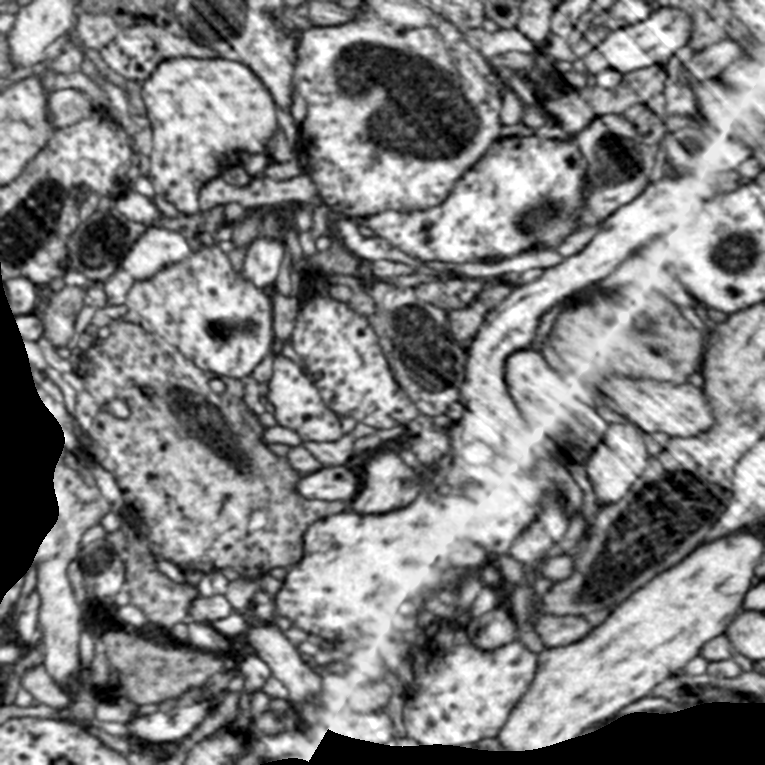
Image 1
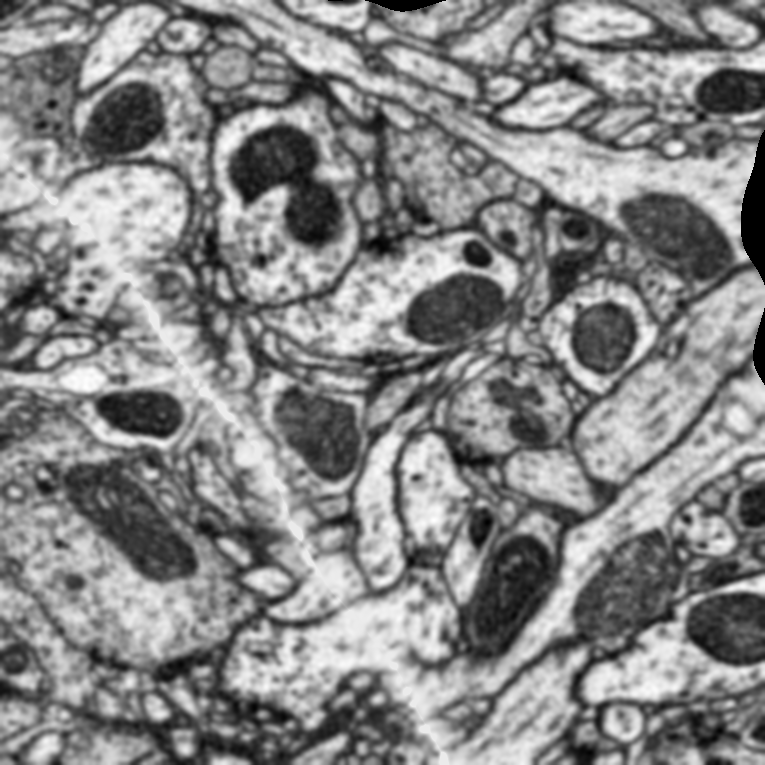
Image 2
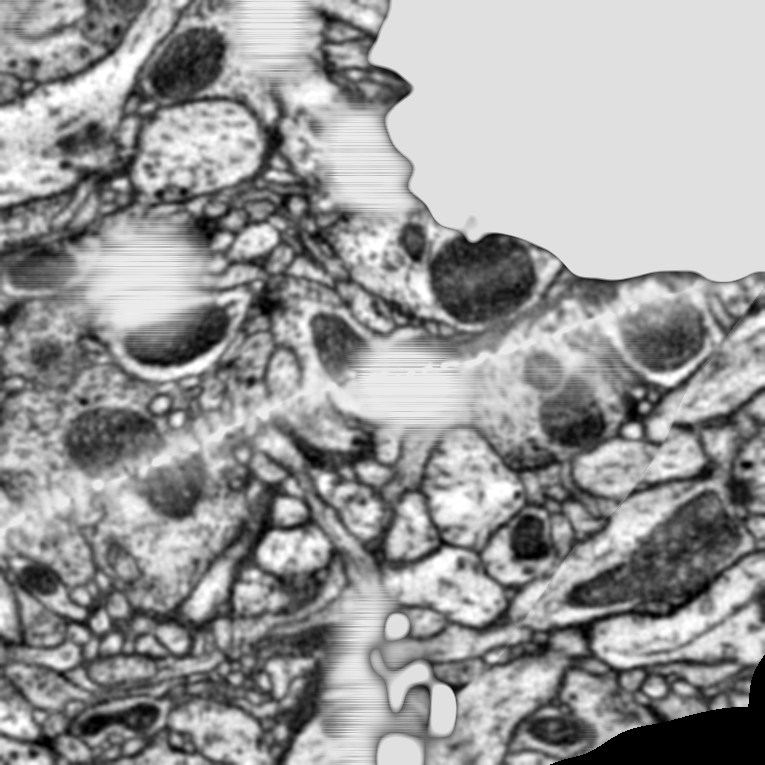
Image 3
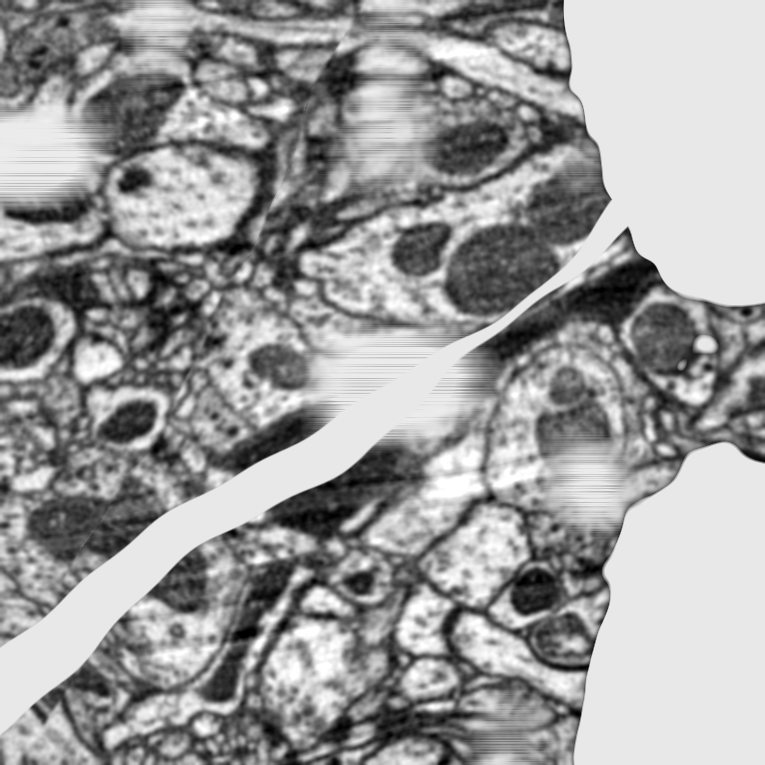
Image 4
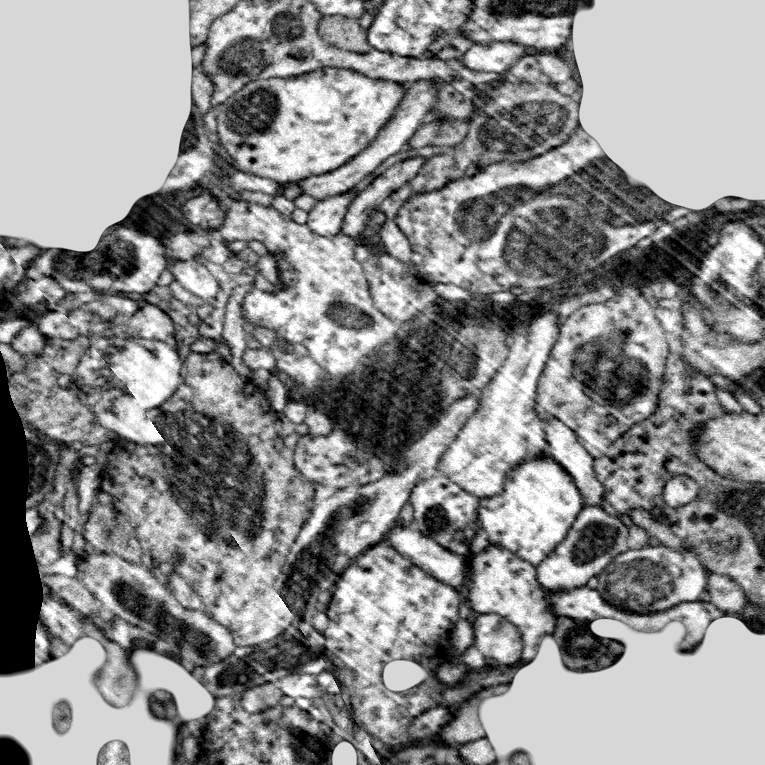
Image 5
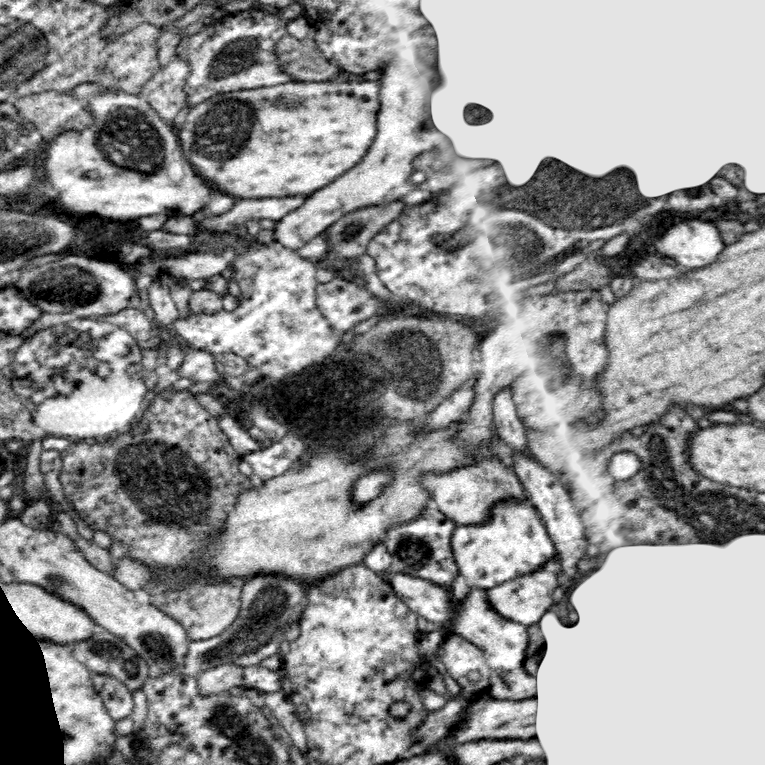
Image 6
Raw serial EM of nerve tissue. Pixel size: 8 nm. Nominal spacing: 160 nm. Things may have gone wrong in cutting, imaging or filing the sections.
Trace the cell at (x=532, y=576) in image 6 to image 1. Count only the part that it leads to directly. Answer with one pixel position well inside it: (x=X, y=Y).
(x=611, y=472)

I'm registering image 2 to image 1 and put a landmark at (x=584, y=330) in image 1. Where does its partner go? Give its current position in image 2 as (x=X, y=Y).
(x=486, y=395)

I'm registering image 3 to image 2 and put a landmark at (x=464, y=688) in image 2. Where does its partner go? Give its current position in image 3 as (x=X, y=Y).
(x=493, y=637)

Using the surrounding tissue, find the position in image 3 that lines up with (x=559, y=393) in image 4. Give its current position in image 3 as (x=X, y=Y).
(x=541, y=371)

